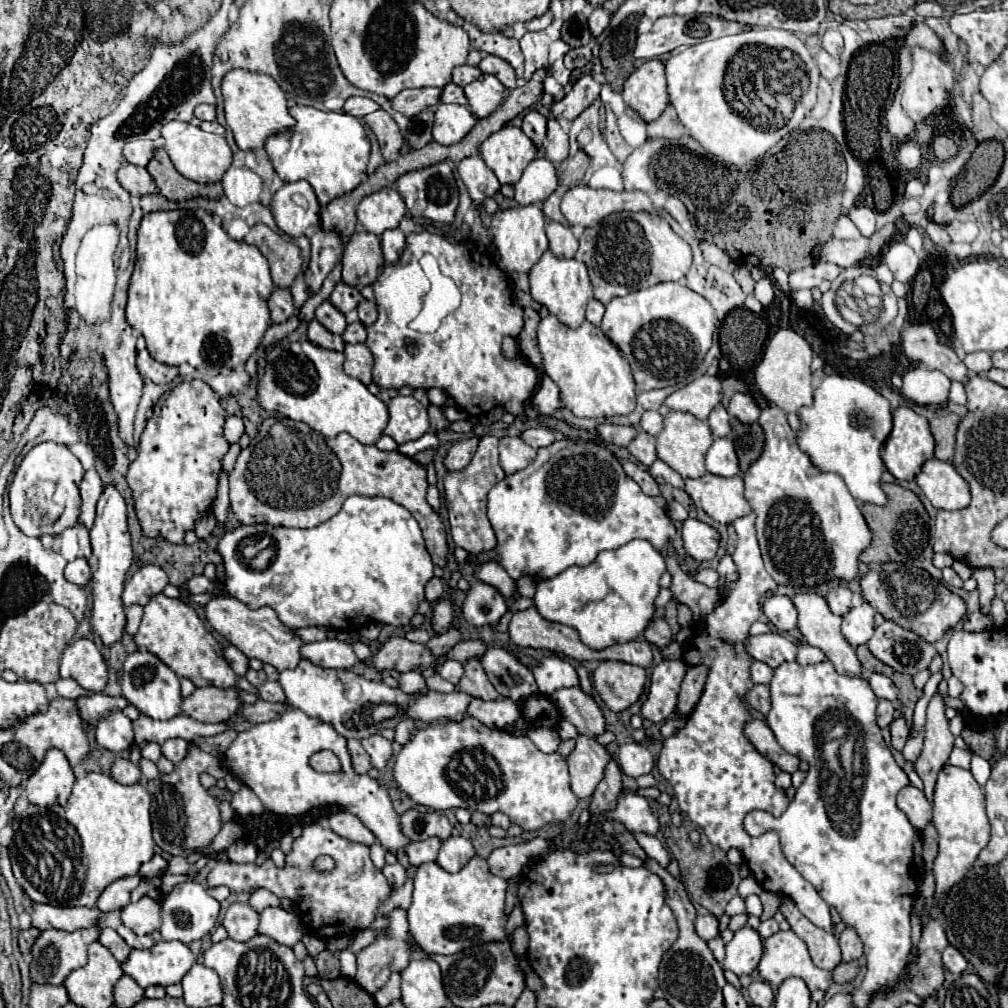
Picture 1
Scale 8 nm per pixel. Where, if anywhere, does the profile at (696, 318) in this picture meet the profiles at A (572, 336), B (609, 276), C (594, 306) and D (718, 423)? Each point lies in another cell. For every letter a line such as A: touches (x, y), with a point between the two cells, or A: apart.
A: touches (622, 354)
B: touches (632, 291)
C: touches (602, 315)
D: apart

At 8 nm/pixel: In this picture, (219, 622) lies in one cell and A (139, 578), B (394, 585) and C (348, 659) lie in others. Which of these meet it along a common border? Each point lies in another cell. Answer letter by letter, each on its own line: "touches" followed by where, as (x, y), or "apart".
A: apart
B: touches (260, 608)
C: touches (299, 652)

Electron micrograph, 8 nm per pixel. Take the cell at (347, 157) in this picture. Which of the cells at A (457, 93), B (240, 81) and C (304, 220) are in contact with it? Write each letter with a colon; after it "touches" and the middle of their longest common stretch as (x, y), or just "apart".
A: apart
B: touches (283, 128)
C: touches (310, 186)

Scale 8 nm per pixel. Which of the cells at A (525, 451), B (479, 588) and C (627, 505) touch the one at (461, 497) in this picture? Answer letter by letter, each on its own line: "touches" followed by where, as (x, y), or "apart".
A: touches (499, 458)
B: apart
C: touches (486, 513)

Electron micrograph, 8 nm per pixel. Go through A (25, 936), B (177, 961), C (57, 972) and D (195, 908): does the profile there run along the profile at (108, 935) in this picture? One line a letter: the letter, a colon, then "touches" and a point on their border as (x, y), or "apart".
A: apart
B: touches (128, 956)
C: touches (100, 932)
D: apart

